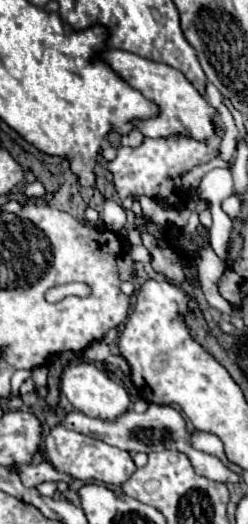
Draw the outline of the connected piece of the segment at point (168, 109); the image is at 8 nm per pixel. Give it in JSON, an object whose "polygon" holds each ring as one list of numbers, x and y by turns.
{"polygon":[[105,50,103,52,105,62,135,90,139,90,147,100,153,100,161,108,161,116,149,122,141,122,139,130,147,138,169,138,169,136,187,136,199,142,209,140,215,136,215,130,219,126,219,112,201,96,195,86,185,78,183,72,161,64,153,62,149,58,141,58,137,54,125,52,125,50]]}

